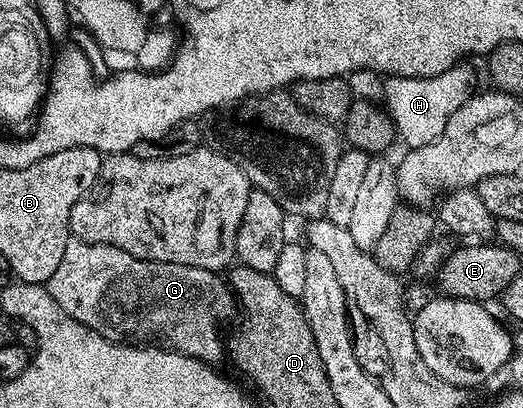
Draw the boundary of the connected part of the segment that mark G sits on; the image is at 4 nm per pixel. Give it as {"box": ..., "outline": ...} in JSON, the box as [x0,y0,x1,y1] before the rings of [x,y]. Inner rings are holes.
{"box":[46,237,230,365],"outline":[[[72,237],[66,245],[66,253],[62,253],[58,269],[54,269],[54,277],[48,279],[46,290],[57,307],[74,317],[74,321],[94,329],[94,333],[106,337],[111,343],[160,347],[163,351],[177,351],[186,357],[216,365],[226,355],[226,339],[224,343],[216,318],[220,315],[220,303],[230,299],[229,284],[220,278],[217,272],[198,269],[194,265],[135,259],[122,249]]]}

